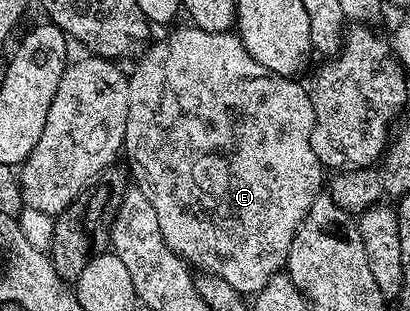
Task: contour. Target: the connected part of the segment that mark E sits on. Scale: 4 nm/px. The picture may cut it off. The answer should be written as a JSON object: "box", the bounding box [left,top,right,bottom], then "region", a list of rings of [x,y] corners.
{"box":[124,25,324,293],"region":[[[193,25],[185,26],[175,26],[173,28],[175,31],[171,35],[164,36],[159,43],[151,42],[145,48],[141,58],[137,60],[138,68],[132,73],[129,72],[130,88],[128,89],[124,155],[130,158],[128,167],[133,172],[133,182],[146,194],[148,201],[152,201],[152,209],[156,209],[156,221],[160,221],[160,233],[175,254],[189,261],[195,268],[202,267],[198,269],[228,281],[232,289],[243,293],[249,293],[249,291],[257,293],[264,289],[265,283],[273,274],[285,268],[292,237],[300,221],[304,221],[312,201],[324,187],[324,179],[322,183],[324,168],[312,149],[312,125],[314,124],[312,101],[308,97],[305,86],[297,78],[277,75],[257,63],[248,53],[248,49],[244,49],[237,34],[230,31],[212,33]]]}

